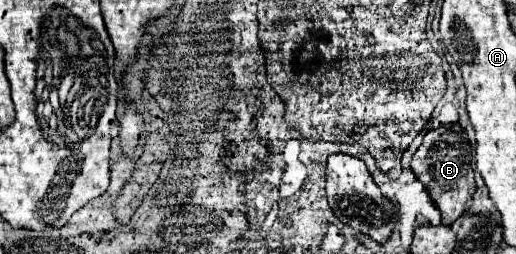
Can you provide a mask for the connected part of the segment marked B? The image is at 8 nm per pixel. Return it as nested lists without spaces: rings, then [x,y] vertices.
[[[458,123],[430,129],[424,135],[422,145],[412,157],[412,171],[424,183],[432,201],[440,209],[444,225],[452,225],[460,215],[466,213],[466,205],[476,191],[476,183],[472,171],[472,149],[466,139],[466,133]]]

